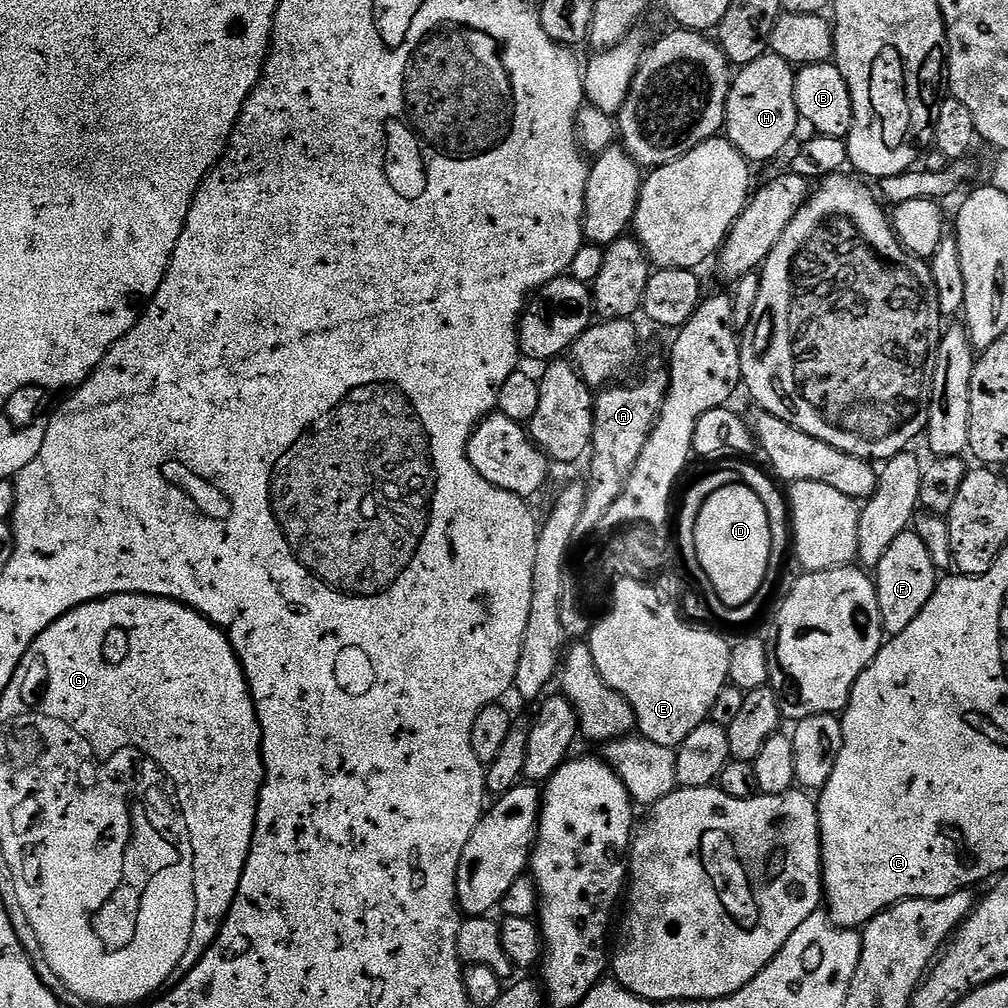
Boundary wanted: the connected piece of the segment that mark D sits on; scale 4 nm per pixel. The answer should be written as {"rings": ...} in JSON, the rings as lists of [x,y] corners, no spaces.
{"rings":[[[744,482],[728,484],[706,498],[694,525],[694,548],[695,544],[703,579],[711,591],[712,588],[716,591],[715,599],[719,603],[742,607],[761,595],[769,572],[771,530],[763,500],[748,485]]]}

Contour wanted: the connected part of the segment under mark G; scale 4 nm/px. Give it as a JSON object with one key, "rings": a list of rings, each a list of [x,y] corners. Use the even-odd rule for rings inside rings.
{"rings":[[[118,594],[117,596],[104,596],[100,600],[91,600],[86,602],[82,606],[78,606],[74,610],[70,610],[66,614],[62,614],[62,618],[58,618],[58,622],[54,622],[46,626],[43,631],[37,633],[34,638],[34,642],[31,647],[32,654],[40,652],[44,658],[46,658],[46,664],[48,664],[48,658],[50,658],[50,698],[46,698],[46,710],[48,712],[54,712],[52,716],[60,716],[60,719],[68,720],[69,723],[74,723],[76,726],[82,726],[79,730],[84,730],[84,724],[86,724],[86,730],[98,730],[96,734],[95,745],[98,746],[99,753],[102,752],[112,752],[112,748],[120,748],[120,744],[129,744],[128,742],[128,722],[134,726],[144,726],[144,738],[148,738],[150,742],[156,742],[156,759],[157,758],[166,758],[168,764],[172,766],[174,770],[174,777],[176,777],[177,784],[180,784],[180,790],[182,790],[183,798],[194,798],[194,822],[198,822],[198,814],[202,816],[200,820],[202,822],[210,822],[210,824],[224,824],[224,838],[234,832],[234,852],[232,854],[232,870],[240,864],[246,864],[248,861],[248,855],[250,854],[250,846],[252,845],[252,839],[254,838],[254,830],[256,829],[256,815],[258,814],[258,802],[260,801],[260,791],[264,789],[264,755],[262,754],[262,730],[260,729],[260,723],[258,722],[258,714],[256,713],[256,707],[252,701],[252,695],[248,689],[248,679],[244,676],[244,671],[240,665],[240,659],[236,656],[236,651],[232,648],[232,643],[228,640],[228,633],[224,631],[223,628],[219,628],[216,624],[211,624],[206,617],[204,617],[200,612],[196,612],[193,608],[189,608],[187,604],[179,604],[177,600],[167,600],[161,596],[143,596],[142,594]],[[82,712],[86,714],[92,714],[96,716],[94,722],[88,722],[88,720],[77,720],[71,719],[72,716],[82,716]]]}

